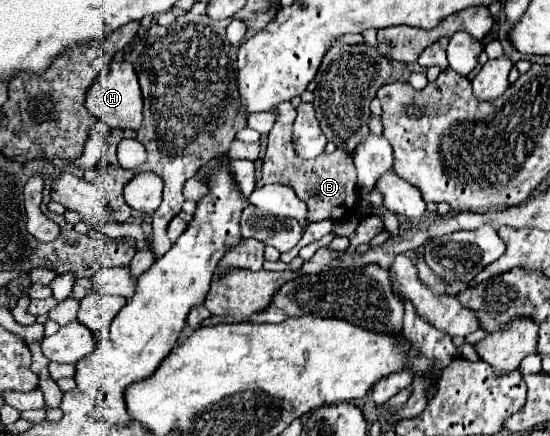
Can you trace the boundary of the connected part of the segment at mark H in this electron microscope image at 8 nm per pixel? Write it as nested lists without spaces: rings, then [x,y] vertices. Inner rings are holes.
[[[112,61],[108,75],[98,75],[94,85],[88,89],[84,107],[100,121],[104,121],[110,127],[122,127],[122,129],[138,129],[142,121],[142,93],[138,85],[138,77],[130,63],[126,61]]]

